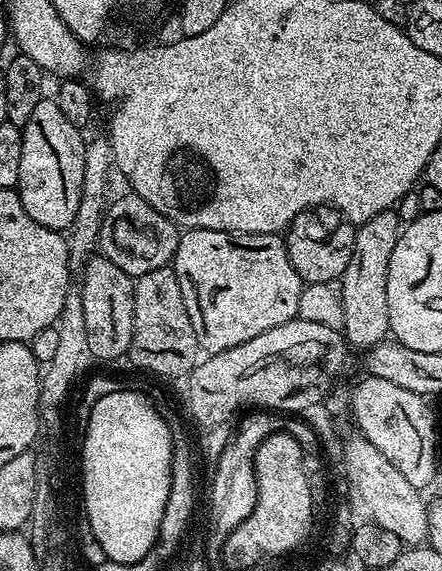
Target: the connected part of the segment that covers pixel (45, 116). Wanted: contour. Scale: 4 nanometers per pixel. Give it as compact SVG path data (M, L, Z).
M43 96L40 104L36 104L36 109L32 111L32 116L28 116L25 126L21 127L21 132L20 180L16 189L24 204L24 212L28 212L28 216L32 216L36 224L44 224L44 228L52 228L59 232L69 231L80 208L87 139L82 138L83 131L74 126L72 120L65 118L64 112L60 112L57 101L50 96Z

